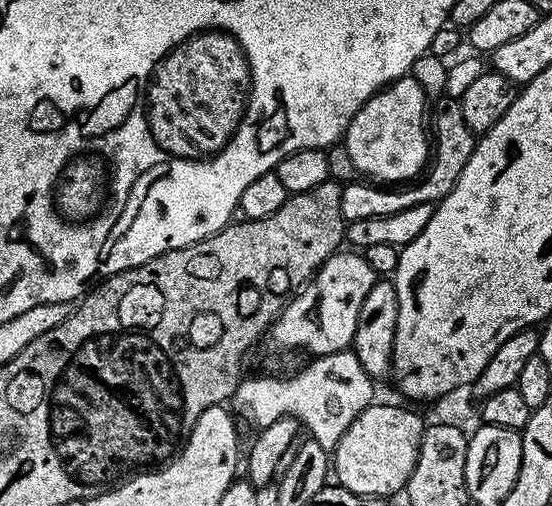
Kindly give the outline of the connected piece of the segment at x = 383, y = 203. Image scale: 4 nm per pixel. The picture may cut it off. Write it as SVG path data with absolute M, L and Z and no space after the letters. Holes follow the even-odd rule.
M442 97L435 103L438 104L435 107L433 104L432 107L432 113L434 109L432 162L425 172L426 180L423 183L418 181L413 185L403 186L403 191L396 191L400 189L391 189L386 185L375 185L370 181L347 182L340 193L340 213L347 223L364 221L368 217L388 217L392 213L400 213L400 209L408 209L412 205L421 203L437 204L438 200L444 199L446 194L454 189L456 181L464 173L464 165L468 165L472 153L476 150L476 135L464 123L459 100ZM414 185L415 187L410 187Z

